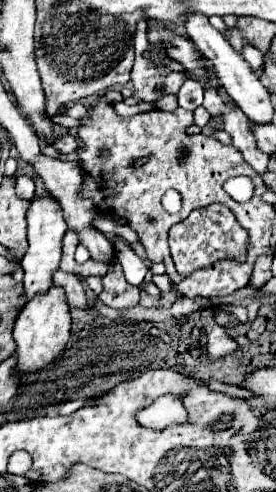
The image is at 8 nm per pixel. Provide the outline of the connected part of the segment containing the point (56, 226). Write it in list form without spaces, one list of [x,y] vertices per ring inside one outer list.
[[[39,197],[31,201],[31,207],[27,211],[27,239],[29,239],[29,249],[21,259],[21,267],[25,271],[23,277],[23,299],[31,299],[37,293],[47,293],[47,289],[53,283],[53,273],[59,269],[59,259],[61,259],[61,239],[67,231],[67,225],[63,221],[63,213],[57,207],[55,199],[51,197]]]

